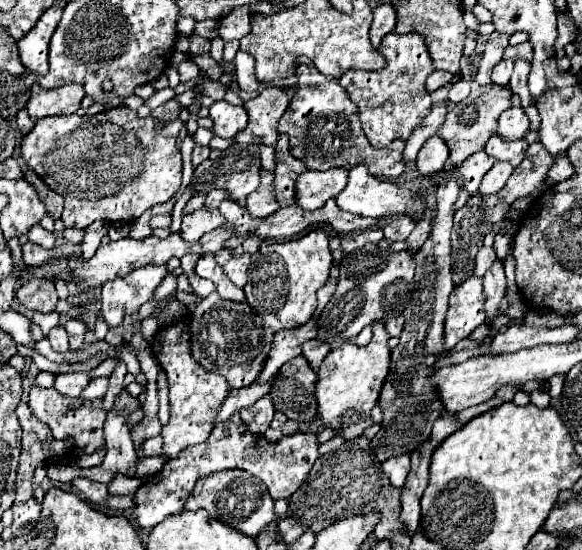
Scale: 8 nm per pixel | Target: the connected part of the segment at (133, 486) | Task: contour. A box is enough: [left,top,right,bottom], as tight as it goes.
[108,473,144,495]

